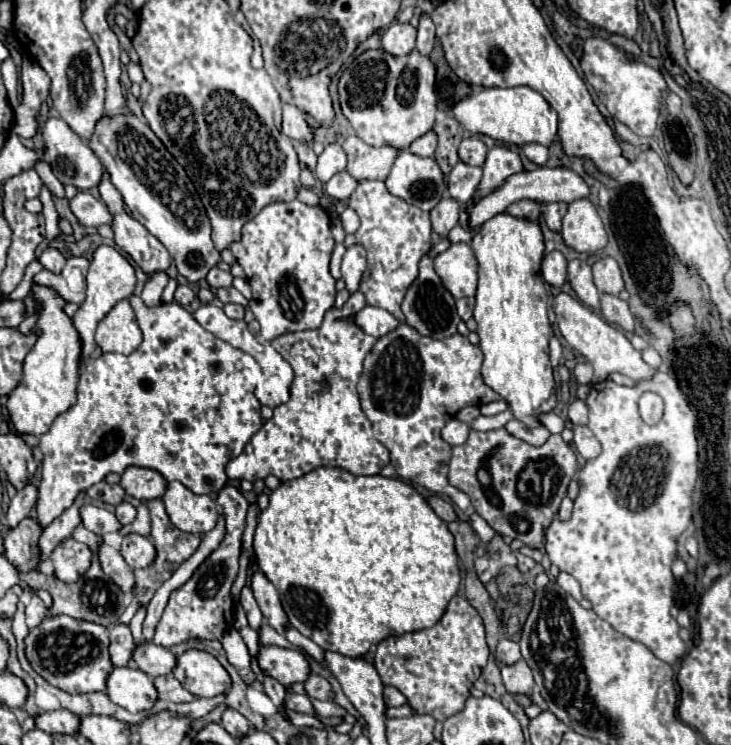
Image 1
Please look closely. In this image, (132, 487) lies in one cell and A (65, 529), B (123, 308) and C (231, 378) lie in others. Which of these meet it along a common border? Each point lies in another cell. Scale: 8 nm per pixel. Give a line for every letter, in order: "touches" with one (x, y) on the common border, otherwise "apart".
A: apart
B: apart
C: touches (147, 467)

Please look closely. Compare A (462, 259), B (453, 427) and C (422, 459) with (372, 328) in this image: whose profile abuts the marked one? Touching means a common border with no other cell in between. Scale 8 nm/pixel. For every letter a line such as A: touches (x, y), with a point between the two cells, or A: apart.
A: apart
B: apart
C: touches (388, 331)

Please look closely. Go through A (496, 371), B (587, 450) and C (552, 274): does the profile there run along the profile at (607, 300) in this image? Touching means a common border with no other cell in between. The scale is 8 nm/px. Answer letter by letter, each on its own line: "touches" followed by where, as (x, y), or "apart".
A: apart
B: apart
C: apart

